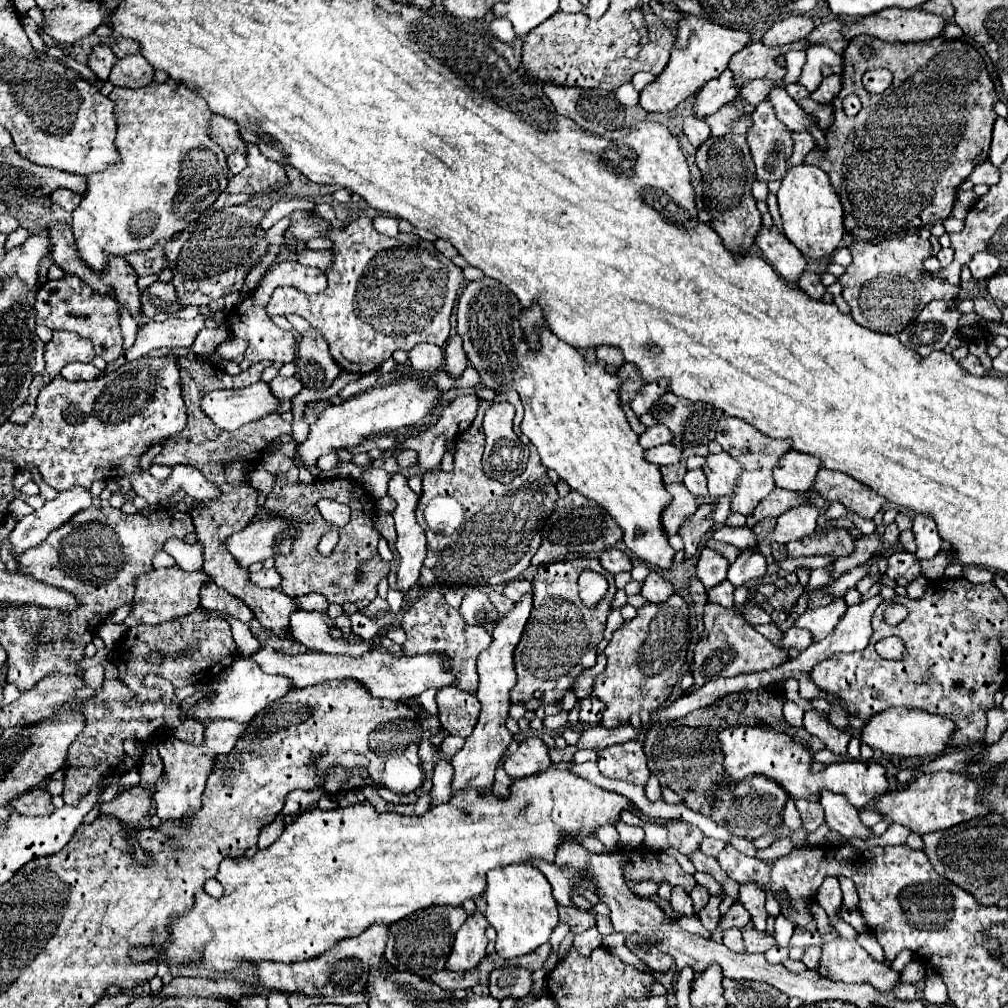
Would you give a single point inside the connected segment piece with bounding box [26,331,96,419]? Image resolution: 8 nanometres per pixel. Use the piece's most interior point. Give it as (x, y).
(63, 348)

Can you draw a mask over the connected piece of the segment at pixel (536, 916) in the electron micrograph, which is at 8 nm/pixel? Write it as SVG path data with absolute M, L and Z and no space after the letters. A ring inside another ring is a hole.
M532 865L496 867L488 873L488 909L486 919L496 929L496 953L502 959L514 959L532 953L542 943L548 943L554 927L560 923L558 903L552 897L552 887L544 875Z

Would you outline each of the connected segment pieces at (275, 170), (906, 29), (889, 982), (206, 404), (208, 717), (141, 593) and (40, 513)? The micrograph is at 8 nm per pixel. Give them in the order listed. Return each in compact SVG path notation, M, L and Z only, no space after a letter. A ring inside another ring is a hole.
M248 145L246 159L248 159L248 167L242 173L230 177L228 187L206 209L206 213L200 215L200 219L210 215L212 211L220 211L220 209L230 207L230 205L248 203L254 197L270 195L270 193L288 185L288 177L286 177L284 167L280 163L264 157L256 145Z
M884 9L872 17L848 21L842 29L846 39L856 35L878 37L882 41L926 41L938 37L950 21L946 17L926 13L924 9Z
M836 939L822 945L820 969L822 975L842 983L868 983L882 993L894 989L900 983L900 973L892 967L874 961L856 941Z
M258 381L244 389L212 391L202 399L202 409L220 429L236 431L242 425L274 413L280 403L270 385Z
M236 657L234 663L222 671L222 675L212 683L216 697L210 699L210 707L192 707L192 717L200 721L202 725L208 725L218 719L234 719L234 721L250 721L258 711L262 711L268 703L278 701L284 697L284 693L292 693L296 687L292 687L292 681L286 677L274 677L264 673L256 663L252 663L250 657Z
M178 565L168 569L152 569L150 573L136 579L134 609L124 623L128 627L140 625L140 623L160 625L164 621L194 613L200 607L200 589L208 585L208 581L212 581L212 577L206 577L204 571L184 571Z
M72 487L64 493L60 493L54 501L46 501L46 505L26 517L22 517L14 531L8 535L12 557L16 559L20 553L24 553L30 547L36 547L46 541L48 533L70 521L76 513L82 509L88 509L92 505L90 491L84 487Z

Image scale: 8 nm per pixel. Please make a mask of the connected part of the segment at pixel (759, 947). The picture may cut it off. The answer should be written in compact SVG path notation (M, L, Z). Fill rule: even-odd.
M744 927L742 935L744 935L744 945L746 945L748 953L766 953L770 949L770 941L768 941L766 933Z

